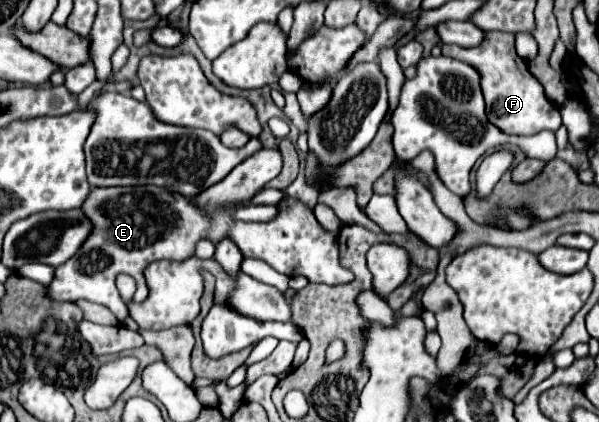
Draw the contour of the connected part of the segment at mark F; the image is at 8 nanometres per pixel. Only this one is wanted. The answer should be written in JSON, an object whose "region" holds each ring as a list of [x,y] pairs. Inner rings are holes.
{"region":[[[490,30],[484,36],[484,42],[476,48],[462,48],[454,44],[442,44],[442,55],[462,60],[474,66],[482,76],[482,92],[486,100],[488,120],[506,134],[530,136],[542,130],[556,132],[562,126],[560,108],[550,102],[544,94],[544,88],[528,72],[528,62],[522,60],[514,50],[514,36],[510,32]]]}

